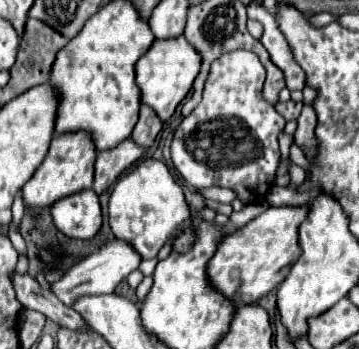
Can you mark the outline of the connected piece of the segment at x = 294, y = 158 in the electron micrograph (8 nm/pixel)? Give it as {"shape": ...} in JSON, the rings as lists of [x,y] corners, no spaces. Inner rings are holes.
{"shape":[[[293,143],[290,147],[290,159],[293,163],[302,167],[306,172],[309,171],[309,162],[300,148]]]}

